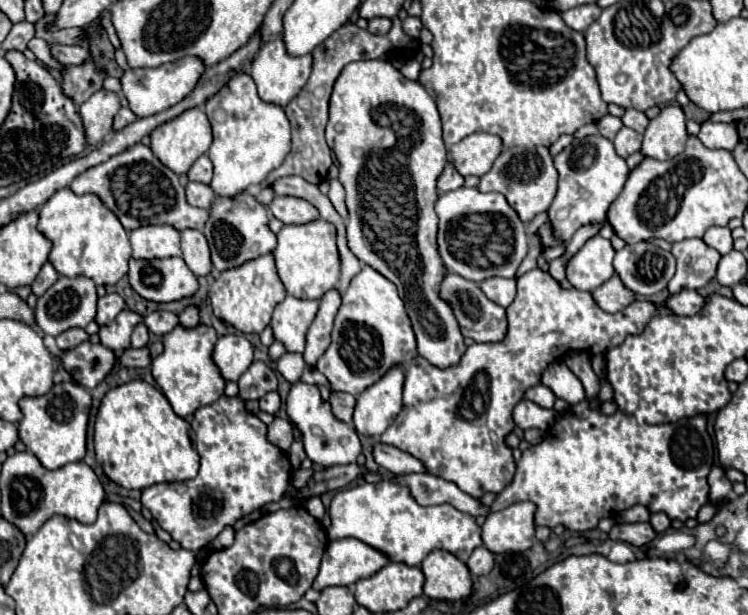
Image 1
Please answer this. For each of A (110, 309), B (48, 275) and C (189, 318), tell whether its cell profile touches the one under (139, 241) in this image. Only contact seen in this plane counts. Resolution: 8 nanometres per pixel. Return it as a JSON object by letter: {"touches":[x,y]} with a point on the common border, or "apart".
{"A":"apart","B":"apart","C":"apart"}

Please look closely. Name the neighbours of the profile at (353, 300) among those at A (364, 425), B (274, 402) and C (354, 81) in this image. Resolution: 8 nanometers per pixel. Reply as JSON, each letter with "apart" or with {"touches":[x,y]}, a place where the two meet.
{"A":{"touches":[381,376]},"B":"apart","C":{"touches":[400,298]}}

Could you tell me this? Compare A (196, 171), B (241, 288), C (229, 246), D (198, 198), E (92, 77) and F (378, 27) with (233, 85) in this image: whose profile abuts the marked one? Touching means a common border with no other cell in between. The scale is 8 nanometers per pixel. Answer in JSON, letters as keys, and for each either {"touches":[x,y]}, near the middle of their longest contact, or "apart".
{"A":{"touches":[212,167]},"B":"apart","C":{"touches":[232,196]},"D":{"touches":[212,189]},"E":"apart","F":"apart"}

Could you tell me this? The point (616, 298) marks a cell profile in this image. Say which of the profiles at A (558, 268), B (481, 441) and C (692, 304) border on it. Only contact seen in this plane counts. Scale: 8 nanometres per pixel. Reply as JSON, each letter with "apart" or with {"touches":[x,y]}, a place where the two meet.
{"A":"apart","B":{"touches":[606,310]},"C":"apart"}

